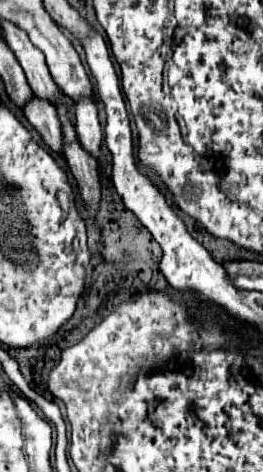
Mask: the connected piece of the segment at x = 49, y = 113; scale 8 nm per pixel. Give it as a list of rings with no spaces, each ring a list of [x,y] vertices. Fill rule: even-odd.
[[[32,95],[24,105],[24,115],[32,123],[32,127],[40,131],[44,143],[50,149],[62,151],[62,129],[60,129],[60,121],[56,117],[56,109],[52,103]]]

